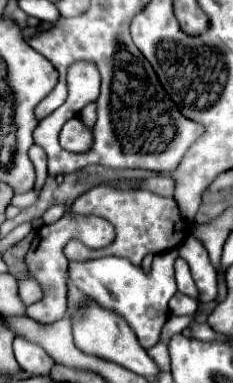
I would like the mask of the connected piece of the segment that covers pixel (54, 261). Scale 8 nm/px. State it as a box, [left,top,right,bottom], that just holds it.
[24,213,114,323]

